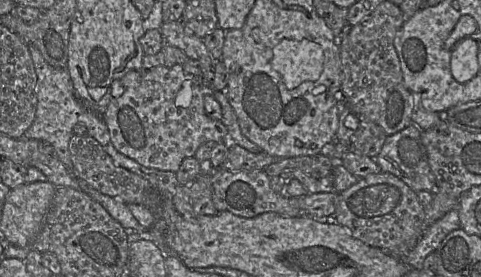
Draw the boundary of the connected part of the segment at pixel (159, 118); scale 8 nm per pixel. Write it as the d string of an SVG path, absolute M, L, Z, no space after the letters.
M164 63L163 65L150 69L130 70L122 77L122 79L113 82L112 97L113 98L111 99L108 106L103 110L103 113L99 113L103 117L108 127L111 141L114 147L120 153L137 161L139 164L145 167L176 173L179 170L183 160L188 157L194 157L197 149L203 143L208 141L221 143L226 142L229 139L229 131L223 122L220 120L214 120L207 115L204 106L204 93L194 77L184 71L183 65L175 64L168 66L166 63Z

